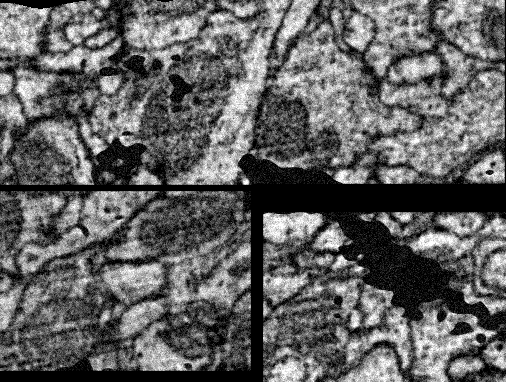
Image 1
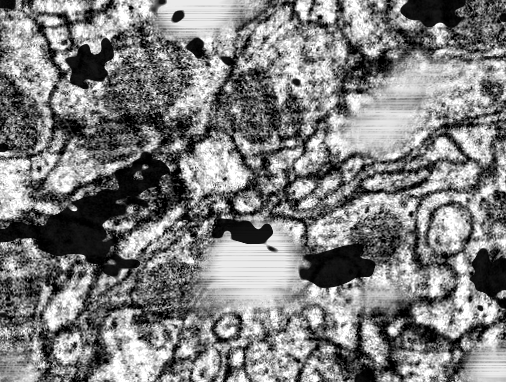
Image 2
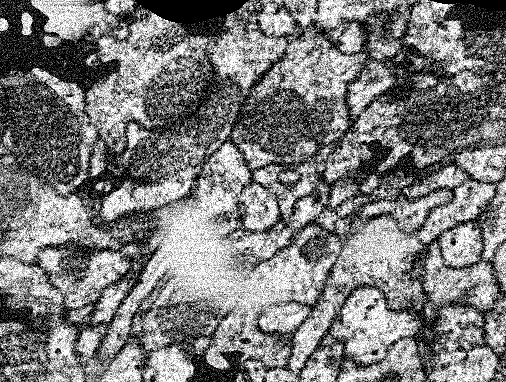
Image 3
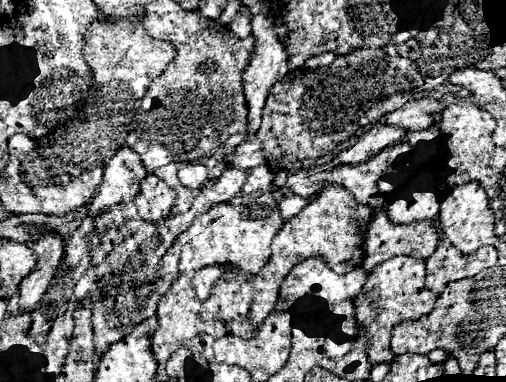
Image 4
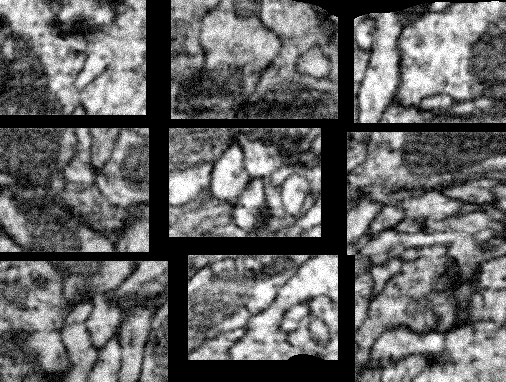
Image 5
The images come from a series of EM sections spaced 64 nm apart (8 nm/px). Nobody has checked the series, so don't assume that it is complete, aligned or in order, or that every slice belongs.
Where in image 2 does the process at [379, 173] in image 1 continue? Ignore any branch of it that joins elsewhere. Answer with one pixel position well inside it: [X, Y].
[350, 168]

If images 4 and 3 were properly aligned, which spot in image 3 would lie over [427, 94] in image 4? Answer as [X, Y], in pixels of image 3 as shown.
[492, 143]

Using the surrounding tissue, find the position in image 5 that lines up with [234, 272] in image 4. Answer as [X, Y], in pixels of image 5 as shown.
[331, 310]

